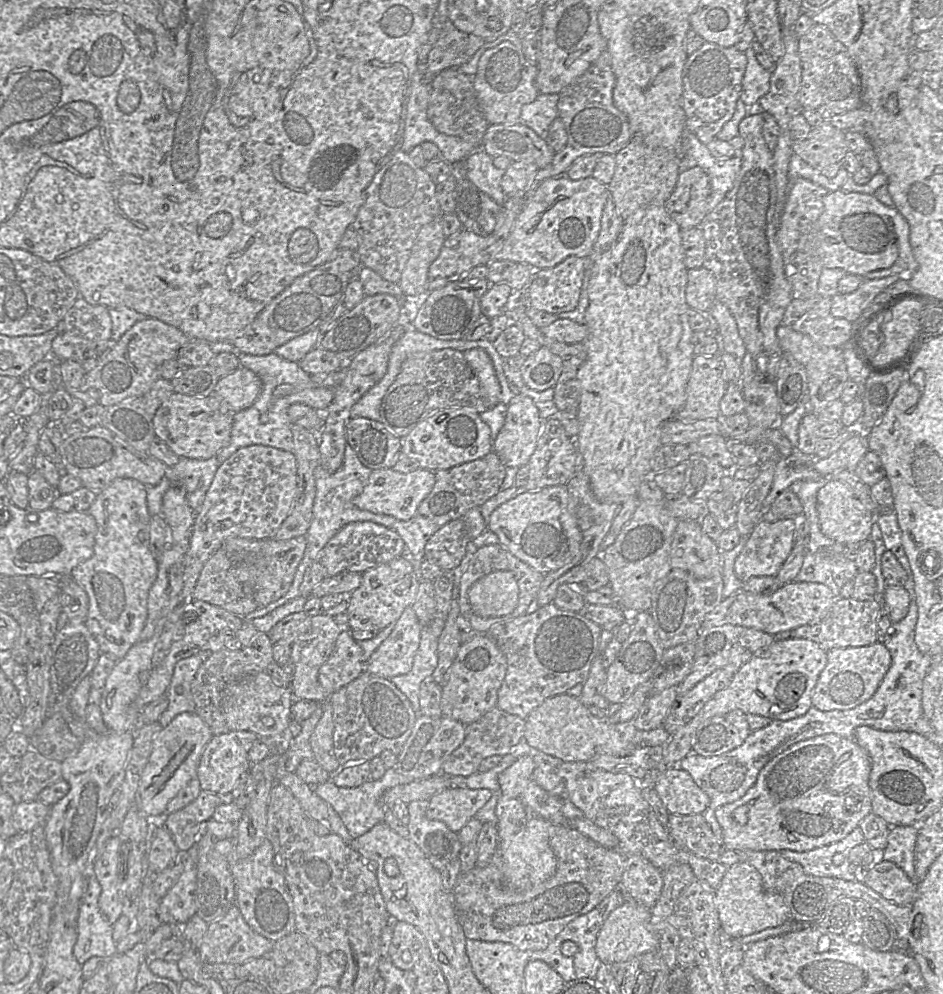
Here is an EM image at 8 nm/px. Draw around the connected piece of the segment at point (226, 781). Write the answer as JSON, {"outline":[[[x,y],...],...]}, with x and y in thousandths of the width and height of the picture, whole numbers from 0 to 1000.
{"outline":[[[243,735],[226,740],[214,757],[209,774],[213,794],[231,800],[244,799],[256,780],[266,773],[263,757],[273,743],[273,739],[265,735]]]}

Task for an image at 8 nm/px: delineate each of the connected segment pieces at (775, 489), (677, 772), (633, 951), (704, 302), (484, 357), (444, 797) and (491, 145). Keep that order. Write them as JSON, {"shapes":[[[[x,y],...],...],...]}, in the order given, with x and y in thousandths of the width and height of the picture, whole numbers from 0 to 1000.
{"shapes":[[[[841,450],[841,455],[838,459],[826,462],[818,492],[809,504],[809,517],[818,510],[822,501],[840,486],[850,483],[872,482],[873,479],[860,469],[860,465],[863,462],[865,462],[864,457],[854,458],[845,450]]],[[[720,771],[700,779],[694,792],[710,819],[744,819],[752,810],[751,800]]],[[[662,905],[639,929],[633,941],[631,956],[637,969],[645,971],[663,968],[688,957],[698,957],[699,943],[692,934],[690,914],[673,905]]],[[[748,269],[730,271],[727,286],[727,304],[734,311],[752,314],[759,303],[758,280]]],[[[509,350],[494,352],[491,356],[514,393],[519,409],[525,408],[530,404],[531,389],[521,360]]],[[[476,792],[454,805],[452,821],[470,827],[478,836],[486,838],[523,799],[519,794]]],[[[551,123],[519,125],[509,149],[521,158],[536,157],[542,162],[564,162],[571,169],[583,165],[589,154],[577,140]]]]}

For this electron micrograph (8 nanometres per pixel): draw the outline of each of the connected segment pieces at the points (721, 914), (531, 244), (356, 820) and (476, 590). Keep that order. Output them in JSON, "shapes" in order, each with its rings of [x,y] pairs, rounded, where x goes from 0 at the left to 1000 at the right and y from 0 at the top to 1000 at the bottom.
{"shapes":[[[[783,867],[771,873],[757,898],[757,908],[766,937],[777,945],[829,931],[839,925],[839,919],[830,902],[812,895],[807,879],[792,867]]],[[[592,176],[576,181],[558,202],[524,262],[541,262],[564,270],[584,270],[606,257],[624,259],[637,229],[646,189],[629,177],[607,181]]],[[[418,772],[409,774],[407,780],[400,785],[390,785],[380,792],[358,792],[352,786],[334,790],[333,797],[345,807],[347,807],[355,817],[361,821],[364,829],[374,844],[382,842],[396,831],[403,828],[407,824],[409,812],[405,807],[407,797],[416,792],[424,789],[432,789],[439,784],[434,784],[423,779]]],[[[524,574],[501,589],[496,604],[503,618],[510,622],[538,620],[549,608],[548,584],[542,574]]]]}

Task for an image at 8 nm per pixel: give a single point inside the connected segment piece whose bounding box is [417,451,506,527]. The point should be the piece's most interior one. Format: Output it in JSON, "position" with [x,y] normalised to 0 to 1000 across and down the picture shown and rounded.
{"position":[486,492]}

